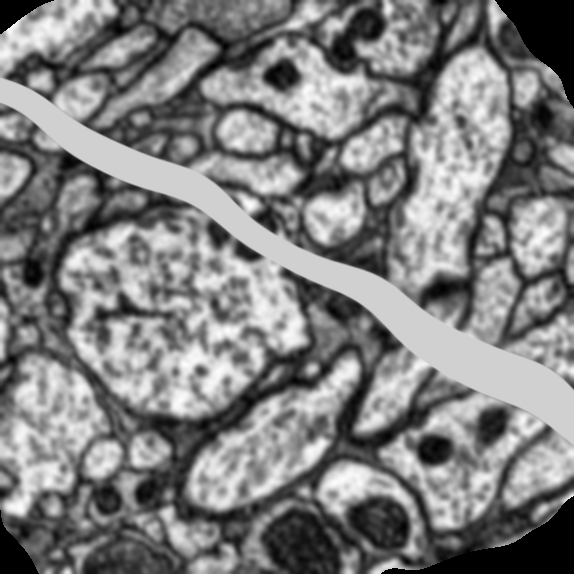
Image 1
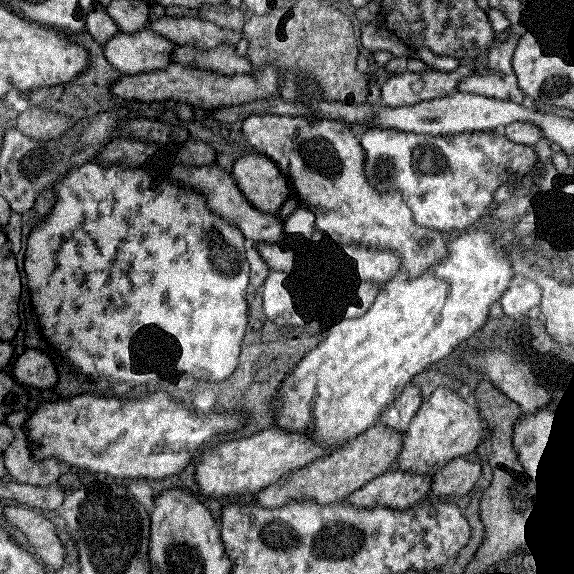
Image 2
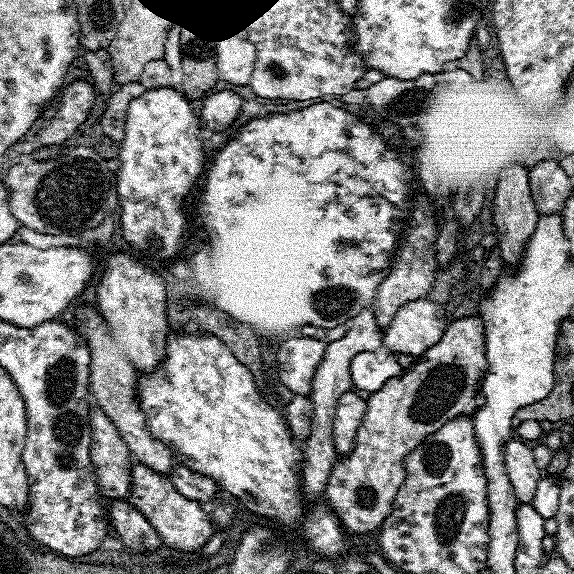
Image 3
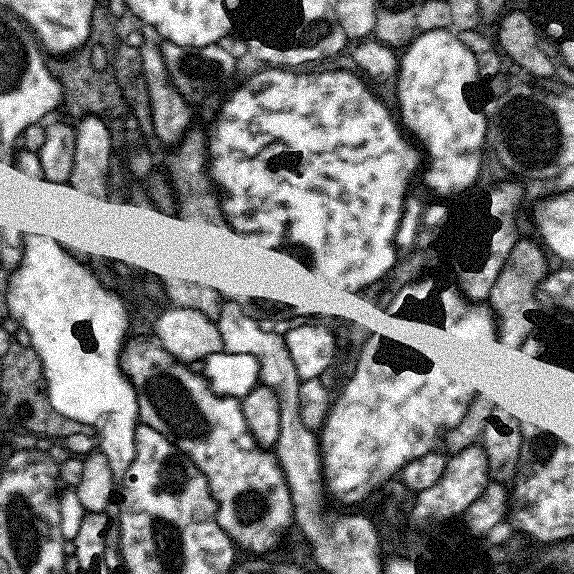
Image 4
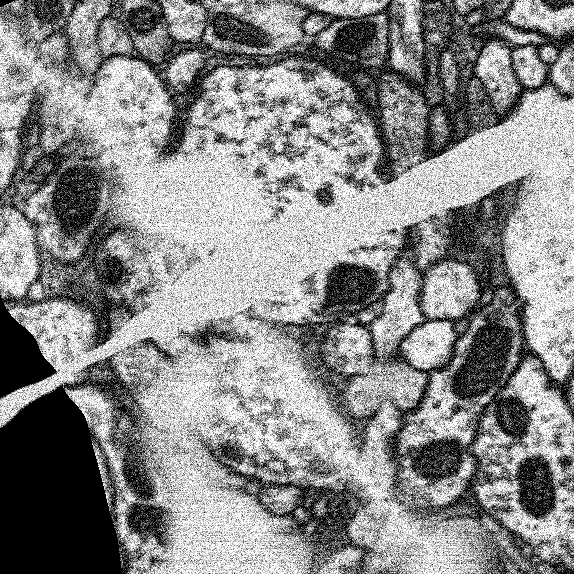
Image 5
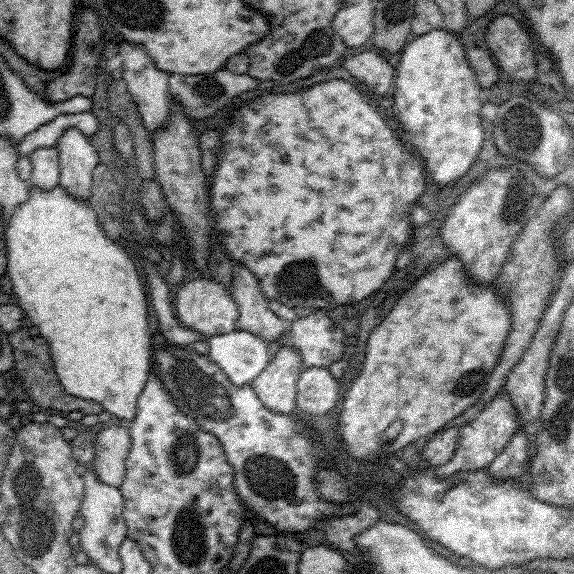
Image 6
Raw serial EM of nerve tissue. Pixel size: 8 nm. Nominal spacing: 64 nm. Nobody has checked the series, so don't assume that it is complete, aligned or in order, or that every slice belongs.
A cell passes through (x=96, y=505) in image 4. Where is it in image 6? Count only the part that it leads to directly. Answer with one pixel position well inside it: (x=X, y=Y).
(x=112, y=444)

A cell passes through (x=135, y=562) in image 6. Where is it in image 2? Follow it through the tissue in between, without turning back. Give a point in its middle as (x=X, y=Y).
(x=527, y=132)

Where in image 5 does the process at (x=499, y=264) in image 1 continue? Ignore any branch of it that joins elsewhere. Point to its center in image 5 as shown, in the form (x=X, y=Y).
(x=150, y=375)

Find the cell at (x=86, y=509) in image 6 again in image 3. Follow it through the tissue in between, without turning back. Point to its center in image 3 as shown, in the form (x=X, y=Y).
(x=532, y=528)

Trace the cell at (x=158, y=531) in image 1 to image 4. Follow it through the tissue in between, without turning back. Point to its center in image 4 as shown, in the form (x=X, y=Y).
(x=433, y=15)

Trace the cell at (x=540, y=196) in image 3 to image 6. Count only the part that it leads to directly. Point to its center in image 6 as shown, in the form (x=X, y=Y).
(x=45, y=162)

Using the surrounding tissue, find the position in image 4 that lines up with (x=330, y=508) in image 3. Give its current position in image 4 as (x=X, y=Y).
(x=281, y=517)

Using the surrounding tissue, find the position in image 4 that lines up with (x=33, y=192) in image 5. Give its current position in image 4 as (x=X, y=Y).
(x=569, y=97)

